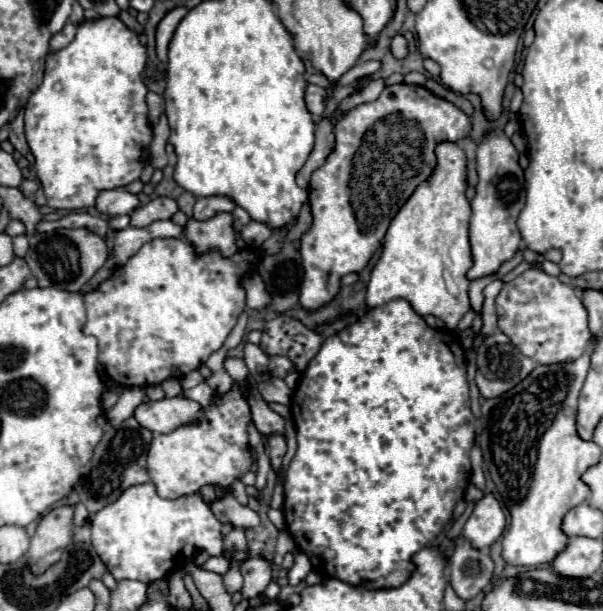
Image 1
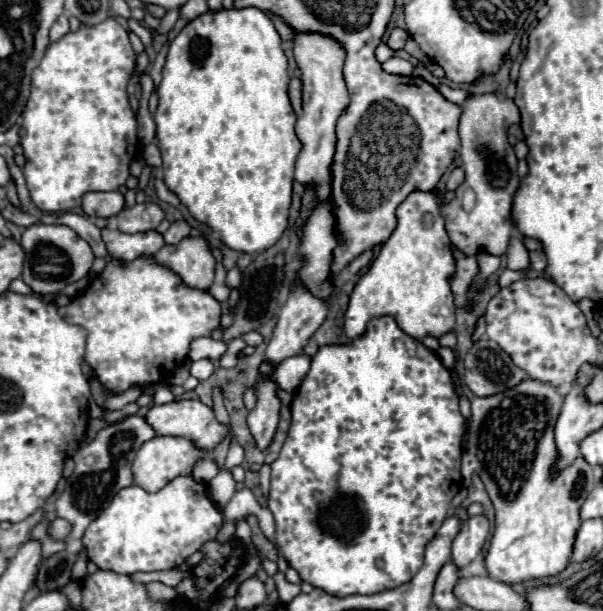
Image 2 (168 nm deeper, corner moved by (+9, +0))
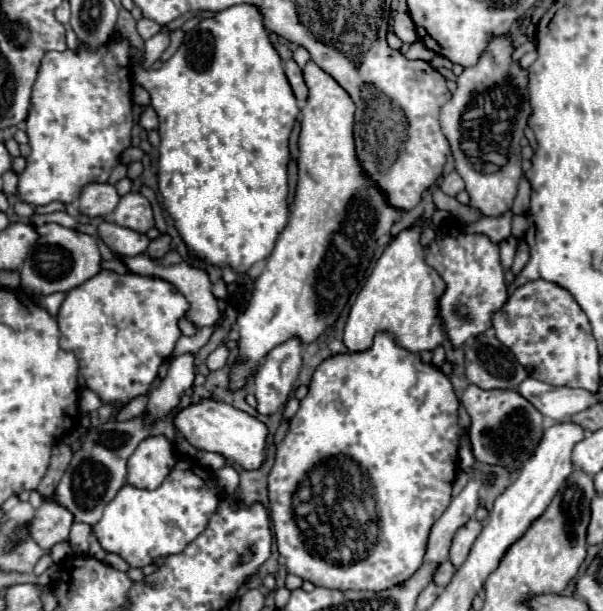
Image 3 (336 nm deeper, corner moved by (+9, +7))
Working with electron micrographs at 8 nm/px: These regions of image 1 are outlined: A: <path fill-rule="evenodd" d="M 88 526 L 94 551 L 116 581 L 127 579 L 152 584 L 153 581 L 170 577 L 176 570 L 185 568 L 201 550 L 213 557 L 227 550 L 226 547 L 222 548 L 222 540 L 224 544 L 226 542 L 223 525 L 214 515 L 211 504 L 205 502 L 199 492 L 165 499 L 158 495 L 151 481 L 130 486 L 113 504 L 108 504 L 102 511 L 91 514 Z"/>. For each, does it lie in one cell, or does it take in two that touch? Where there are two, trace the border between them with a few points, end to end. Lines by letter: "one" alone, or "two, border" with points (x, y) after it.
A: one

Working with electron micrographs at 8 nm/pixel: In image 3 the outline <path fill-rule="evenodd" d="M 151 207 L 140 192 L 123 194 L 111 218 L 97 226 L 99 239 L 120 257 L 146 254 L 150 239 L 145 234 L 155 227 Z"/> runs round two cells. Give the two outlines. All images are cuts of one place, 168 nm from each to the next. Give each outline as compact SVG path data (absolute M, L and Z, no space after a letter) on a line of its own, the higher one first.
M127 192L120 196L119 204L111 216L112 223L146 234L155 227L151 207L151 203L140 192Z
M111 218L105 219L97 226L97 235L113 253L120 257L146 254L150 242L147 235L120 227L112 223Z

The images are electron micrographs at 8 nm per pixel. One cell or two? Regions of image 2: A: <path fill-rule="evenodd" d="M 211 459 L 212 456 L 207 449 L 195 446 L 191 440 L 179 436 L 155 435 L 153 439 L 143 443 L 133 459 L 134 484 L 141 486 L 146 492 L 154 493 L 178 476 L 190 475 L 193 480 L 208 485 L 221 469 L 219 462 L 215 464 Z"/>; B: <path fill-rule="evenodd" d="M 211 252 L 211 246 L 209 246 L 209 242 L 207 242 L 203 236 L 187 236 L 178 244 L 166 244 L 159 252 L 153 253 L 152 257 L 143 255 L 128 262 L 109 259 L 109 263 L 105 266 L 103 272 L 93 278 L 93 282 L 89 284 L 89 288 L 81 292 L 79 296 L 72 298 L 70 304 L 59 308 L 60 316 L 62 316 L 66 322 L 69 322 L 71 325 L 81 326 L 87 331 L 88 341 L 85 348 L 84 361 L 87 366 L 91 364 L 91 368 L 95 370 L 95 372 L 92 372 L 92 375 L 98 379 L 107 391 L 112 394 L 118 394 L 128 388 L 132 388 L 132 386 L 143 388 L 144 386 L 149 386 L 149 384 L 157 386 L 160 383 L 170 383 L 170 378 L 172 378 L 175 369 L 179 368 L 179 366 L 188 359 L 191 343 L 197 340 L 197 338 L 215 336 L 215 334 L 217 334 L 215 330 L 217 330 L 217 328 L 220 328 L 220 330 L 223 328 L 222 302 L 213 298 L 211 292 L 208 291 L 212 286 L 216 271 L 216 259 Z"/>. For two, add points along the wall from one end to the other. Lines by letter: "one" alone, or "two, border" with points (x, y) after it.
A: two, border (210, 455), (201, 459), (192, 468), (190, 474)
B: two, border (150, 257), (160, 265), (167, 266), (187, 286), (207, 291)

